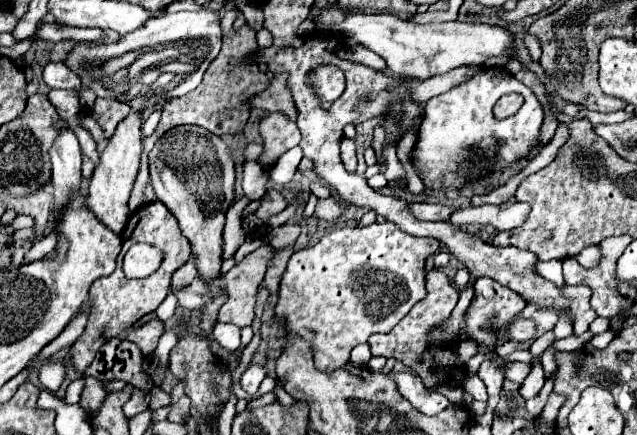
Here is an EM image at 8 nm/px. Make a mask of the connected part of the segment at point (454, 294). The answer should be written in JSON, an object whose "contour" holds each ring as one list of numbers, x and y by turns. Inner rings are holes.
{"contour":[[434,268,434,270,430,270,428,272,428,276,426,276,426,290,428,290,428,294,426,294,426,298,422,298,414,308,412,308,412,314,408,314,408,318,404,318,404,322,400,322,400,326,394,326,392,328,392,332,388,332,388,334,374,334,370,340,368,340,368,344,370,344,370,348,372,348,372,354,374,356,384,356,384,358,394,358,394,360,398,360,398,362,402,362,406,368,410,368,416,376,420,376,422,378,422,382,424,382,424,386,428,386,428,388,438,388,440,384,450,384,450,380,452,380,452,372,454,372,454,386,462,386,462,380,466,378,466,366,458,360,458,352,456,352,456,348,458,348,458,344,460,344,460,338,452,338,452,340,442,340,442,342,436,342,434,338,430,338,430,332,434,330,434,328,438,328,444,320,448,320,450,318,450,314,452,314,452,310,454,310,454,306,456,306,456,302,458,302,458,290,454,288,454,284,452,284,452,280,448,278,448,274,444,274,442,270,438,270,438,268],[442,372,446,372,448,376,450,376,450,380,446,380,446,382,438,382,438,376,442,374]]}

